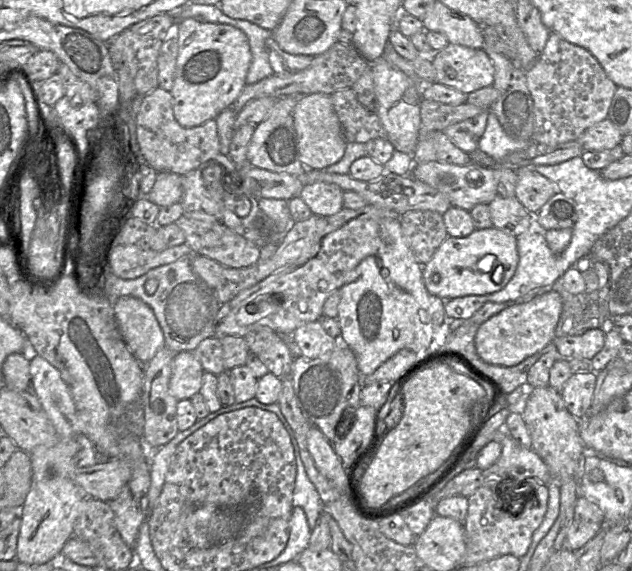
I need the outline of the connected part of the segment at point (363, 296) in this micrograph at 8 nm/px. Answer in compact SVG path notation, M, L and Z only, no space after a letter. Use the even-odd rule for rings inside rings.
M385 218L380 224L380 246L374 255L365 257L357 267L347 275L346 283L340 288L341 290L341 300L338 305L338 316L337 320L341 329L340 342L343 345L348 346L352 352L355 354L357 359L357 365L362 376L369 376L373 374L376 369L383 364L390 357L395 355L398 351L402 349L410 349L414 352L425 351L433 338L433 334L439 329L445 320L445 304L441 298L438 296L430 294L424 284L422 265L416 260L412 250L406 243L402 229L400 218Z

